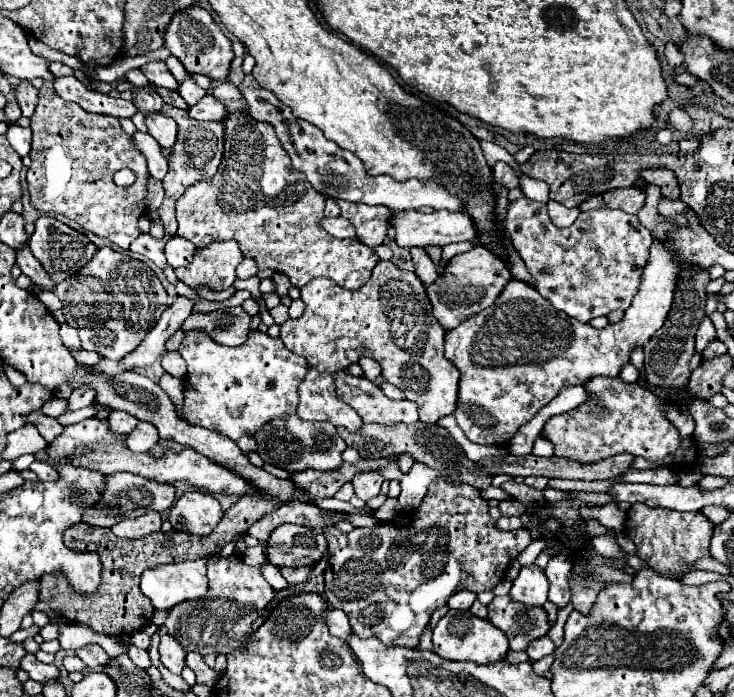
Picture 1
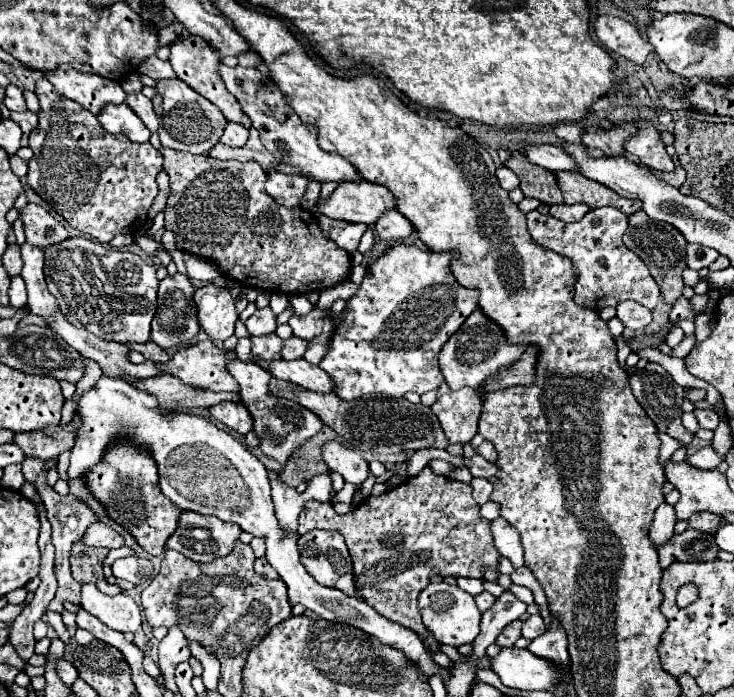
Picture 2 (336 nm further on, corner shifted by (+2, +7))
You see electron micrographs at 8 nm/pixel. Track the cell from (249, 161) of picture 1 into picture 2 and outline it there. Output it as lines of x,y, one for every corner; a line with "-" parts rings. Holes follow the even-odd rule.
160,148
160,152
164,156
164,170
170,176
170,190
172,190
170,196
168,196
168,206
164,210
164,216
166,216
164,226
166,226
166,230
172,230
176,234
178,250
190,252
190,254
196,254
196,256
202,256
202,258
210,258
212,262
216,262
220,266
220,272
224,276
228,276
228,278
232,278
232,280
236,280
244,286
254,286
254,288
260,288
260,290
272,290
272,292
284,292
284,294
308,294
308,292
314,292
314,290
332,288
332,286
340,284
342,280
348,280
350,270
352,270
350,254
336,248
336,242
332,242
330,238
326,238
322,234
322,228
318,226
316,216
310,216
310,212
306,212
306,210
290,210
286,206
278,204
276,200
272,200
272,196
268,196
268,192
264,190
268,174
256,160
250,160
250,162
214,162
214,164
210,164
210,158
206,154
196,156
196,154
176,152
176,150
168,150
168,148

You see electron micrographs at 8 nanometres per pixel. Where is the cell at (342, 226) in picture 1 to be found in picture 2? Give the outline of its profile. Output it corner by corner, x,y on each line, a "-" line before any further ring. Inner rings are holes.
274,170
268,172
266,192
270,196
274,196
274,200
282,206
288,206
288,208
300,206
302,196
306,194
306,188
308,188
308,180
304,176
280,174
280,172
274,172

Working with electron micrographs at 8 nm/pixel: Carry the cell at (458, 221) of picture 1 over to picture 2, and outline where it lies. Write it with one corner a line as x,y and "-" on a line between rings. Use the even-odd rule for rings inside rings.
360,180
356,184
340,184
316,212
334,220
372,226
384,212
390,210
396,210
396,198
392,192
386,186

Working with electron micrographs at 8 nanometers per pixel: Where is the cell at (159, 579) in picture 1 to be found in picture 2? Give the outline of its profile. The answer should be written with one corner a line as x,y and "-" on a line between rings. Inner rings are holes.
128,556
120,558
112,564
112,574
120,580
128,580
132,584
144,584
152,580
154,576
154,566
148,558
138,558
138,556

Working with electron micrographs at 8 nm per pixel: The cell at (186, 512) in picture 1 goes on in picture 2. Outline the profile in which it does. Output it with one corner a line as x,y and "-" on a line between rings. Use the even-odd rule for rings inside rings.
182,512
176,532
166,542
168,548
182,552
196,562
210,562
232,552
242,528
238,524
222,522
216,516
196,512

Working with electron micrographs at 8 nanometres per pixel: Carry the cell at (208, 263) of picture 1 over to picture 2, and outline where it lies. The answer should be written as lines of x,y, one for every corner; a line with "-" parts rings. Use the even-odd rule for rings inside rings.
210,282
196,288
194,302
198,308
198,324
212,340
222,342
234,334
238,312
228,288
220,288

